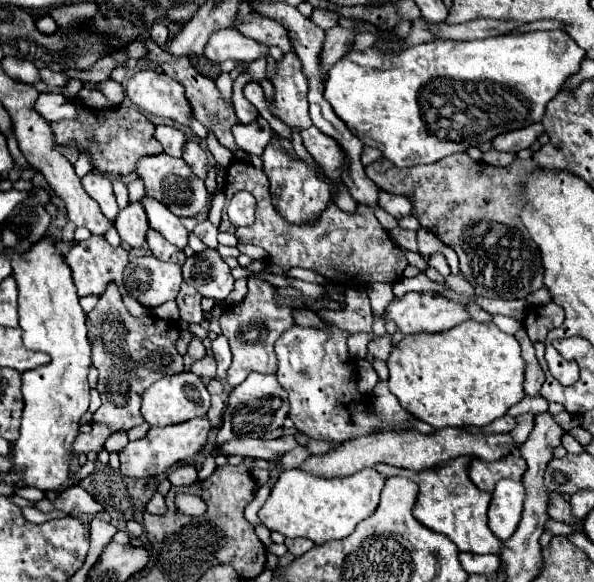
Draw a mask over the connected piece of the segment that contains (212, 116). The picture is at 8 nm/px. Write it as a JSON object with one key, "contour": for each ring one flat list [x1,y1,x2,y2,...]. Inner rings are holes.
{"contour":[[147,38,147,48,149,48,147,60,153,60,155,64,159,64,167,76,175,78,177,82,181,82,181,84,185,86,187,100,189,100,189,104,191,104,191,108,193,108,195,118,197,118,197,120,199,120,207,130,211,130,211,132,215,134,215,138,219,140,219,144,223,144,227,150,231,150,231,152,233,152,233,156,235,156,237,160,245,160,245,162,249,162,249,158,251,158,251,156,249,156,249,154,245,154,243,150,237,150,237,148,235,148,237,144,233,142,233,134,231,134,231,128,233,128,233,124,239,124,239,118,235,116,233,104,231,104,231,102,227,102,227,100,221,96,221,92,217,90,215,82,213,82,211,78,201,76,201,74,199,74,199,72,189,64,189,60,187,60,187,58,173,58,173,54,169,54,169,52,161,50,159,46,155,46,151,38]]}

